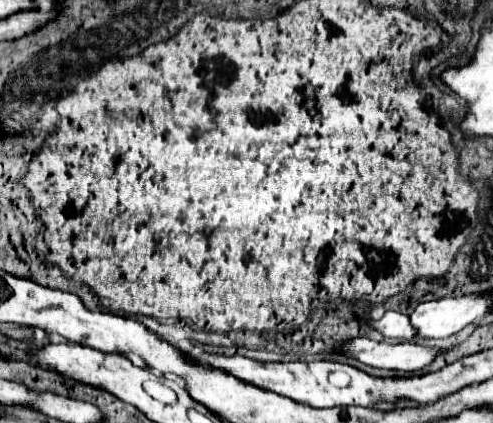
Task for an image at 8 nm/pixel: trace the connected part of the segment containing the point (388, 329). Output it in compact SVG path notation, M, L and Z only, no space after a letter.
M387 311L381 321L369 321L371 327L381 331L387 339L401 339L401 341L411 341L415 337L413 325L409 325L409 315L397 313L397 311Z

